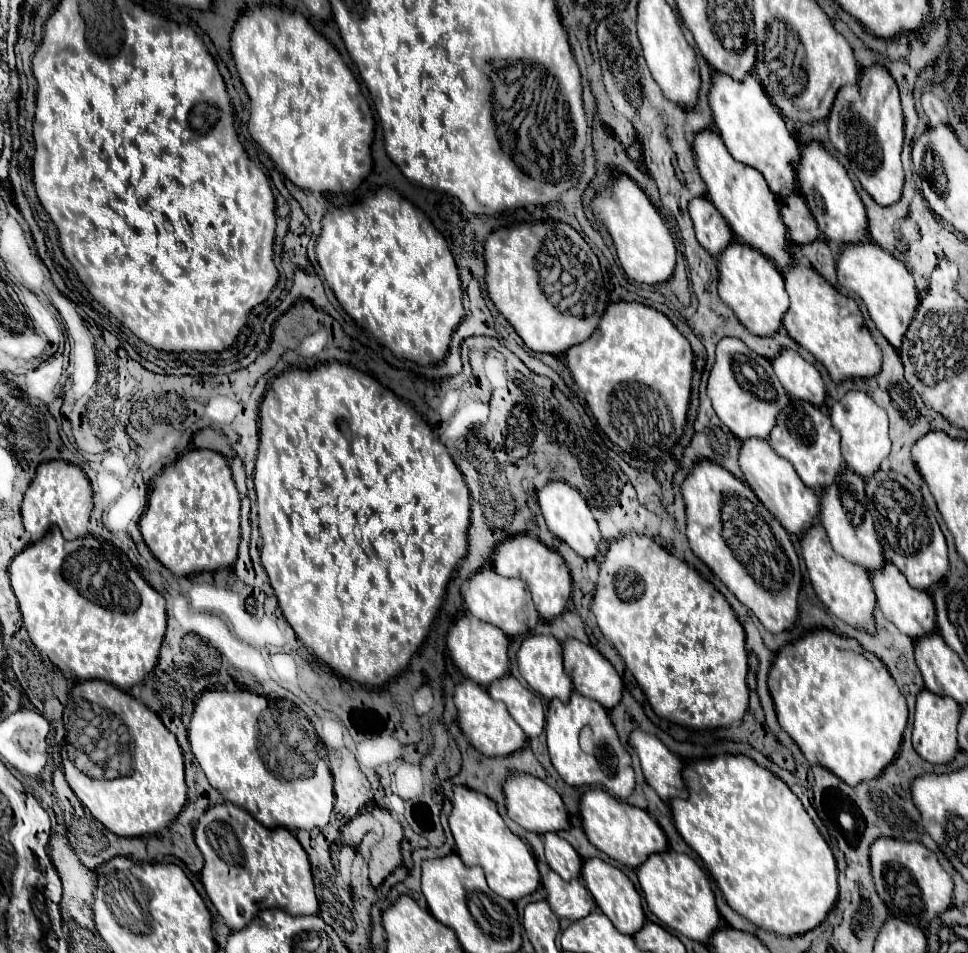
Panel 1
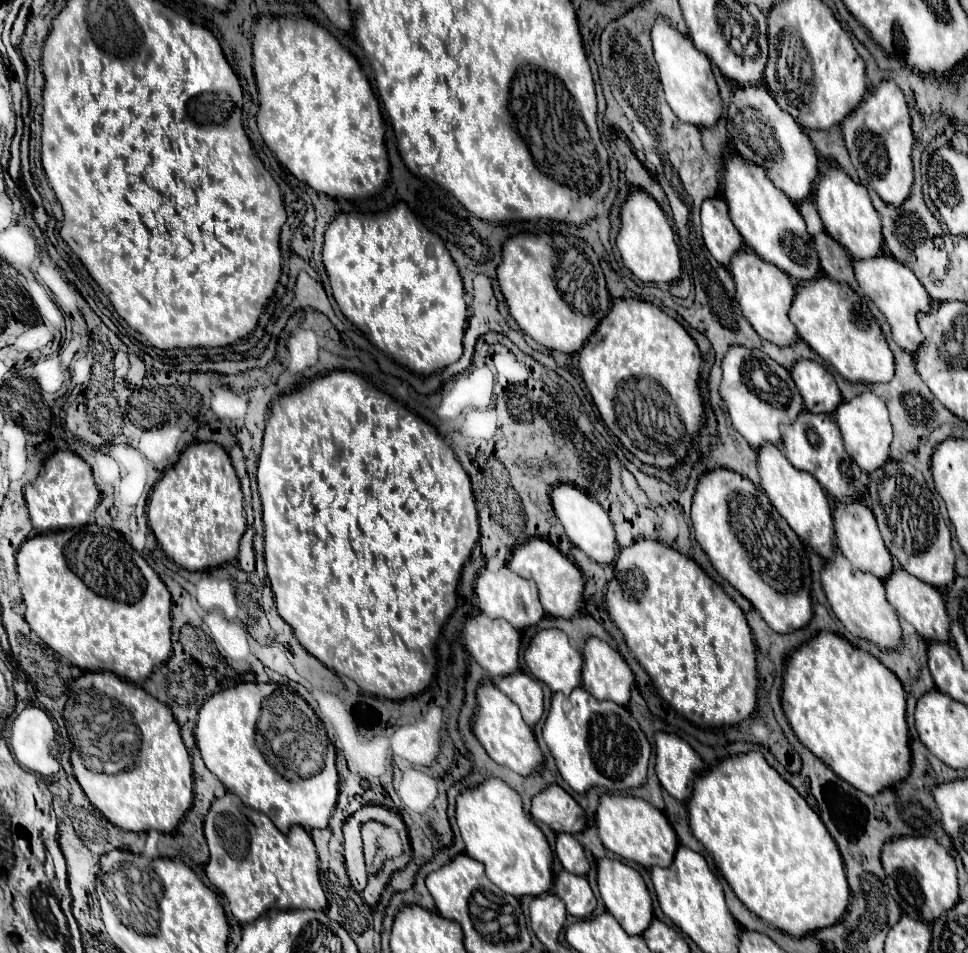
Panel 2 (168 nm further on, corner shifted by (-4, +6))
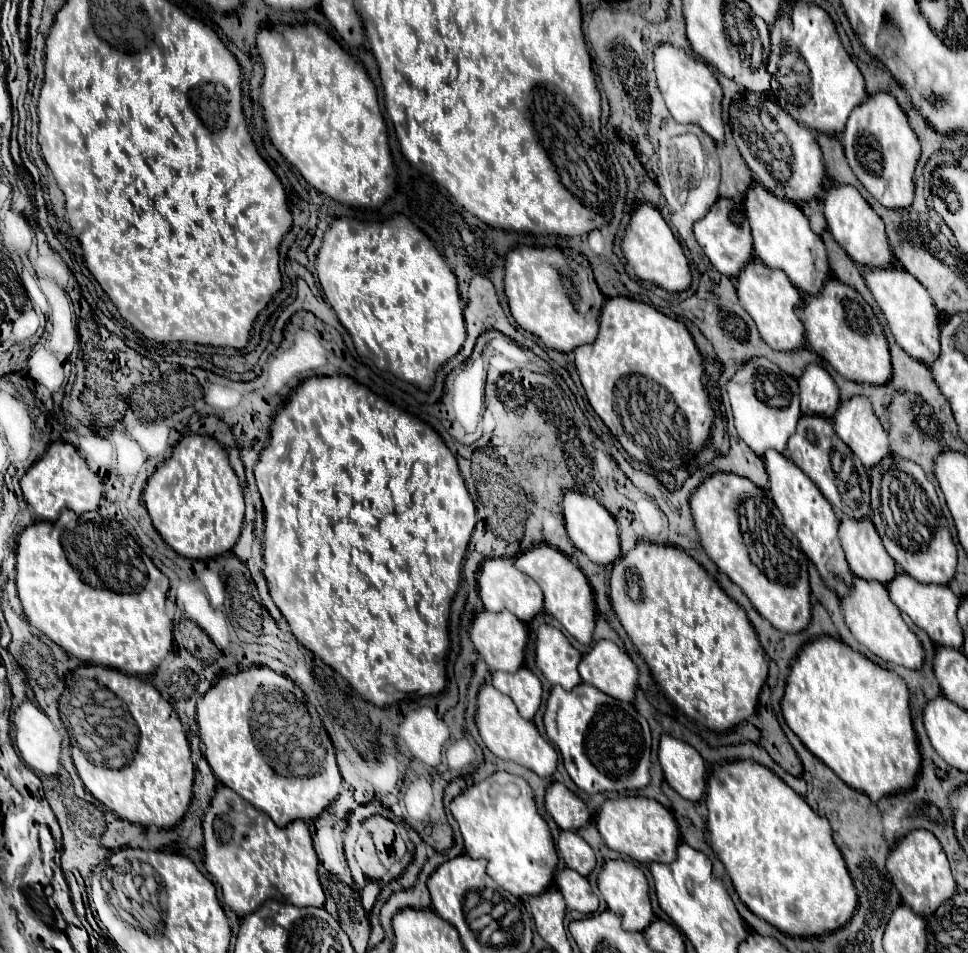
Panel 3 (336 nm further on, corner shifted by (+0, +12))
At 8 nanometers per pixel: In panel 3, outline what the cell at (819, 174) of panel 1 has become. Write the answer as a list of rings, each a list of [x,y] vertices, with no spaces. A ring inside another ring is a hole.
[[[832,184],[824,192],[824,216],[828,222],[828,230],[854,262],[872,268],[890,268],[894,264],[894,248],[886,238],[884,222],[866,204],[866,200],[854,186]]]

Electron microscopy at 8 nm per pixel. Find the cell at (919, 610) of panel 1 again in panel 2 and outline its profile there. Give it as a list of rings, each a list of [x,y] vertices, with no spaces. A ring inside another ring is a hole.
[[[900,566],[894,568],[894,572],[884,580],[884,586],[886,586],[886,598],[890,606],[898,612],[898,616],[910,622],[924,640],[946,642],[950,638],[948,636],[948,614],[944,612],[944,598],[936,588],[916,580],[914,576],[904,572],[904,568]]]

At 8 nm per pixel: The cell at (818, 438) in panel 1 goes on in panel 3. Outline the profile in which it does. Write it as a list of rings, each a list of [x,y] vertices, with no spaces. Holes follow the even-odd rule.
[[[802,416],[798,420],[798,428],[796,428],[796,434],[790,436],[788,440],[788,456],[790,460],[804,472],[808,474],[808,478],[820,488],[820,492],[828,498],[828,502],[842,510],[844,514],[852,514],[850,510],[850,504],[844,502],[842,498],[842,490],[838,486],[838,478],[832,470],[832,464],[830,464],[830,454],[832,454],[832,448],[834,448],[834,442],[836,442],[836,432],[832,428],[832,422],[826,420],[826,418],[820,418],[820,416]]]

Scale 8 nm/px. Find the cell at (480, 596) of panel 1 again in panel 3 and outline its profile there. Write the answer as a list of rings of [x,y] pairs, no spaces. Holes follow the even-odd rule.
[[[492,558],[486,560],[480,568],[478,578],[478,592],[484,602],[484,608],[488,612],[502,612],[510,610],[514,616],[518,616],[522,622],[530,622],[540,610],[542,610],[542,590],[532,578],[528,578],[524,572],[520,572],[514,566],[512,558]]]

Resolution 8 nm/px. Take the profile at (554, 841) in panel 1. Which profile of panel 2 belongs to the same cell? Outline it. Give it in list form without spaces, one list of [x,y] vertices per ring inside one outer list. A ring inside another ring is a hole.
[[[558,834],[556,836],[556,856],[560,858],[562,866],[578,876],[586,876],[588,860],[584,856],[584,848],[572,834]]]

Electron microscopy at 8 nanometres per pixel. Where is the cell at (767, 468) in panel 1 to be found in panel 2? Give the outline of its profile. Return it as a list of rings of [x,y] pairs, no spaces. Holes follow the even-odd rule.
[[[762,444],[758,448],[758,474],[760,474],[760,486],[764,494],[770,498],[772,506],[780,512],[780,516],[790,524],[790,528],[798,534],[800,540],[808,542],[812,550],[816,550],[822,558],[832,556],[834,548],[834,522],[832,522],[832,510],[828,504],[828,498],[818,484],[818,480],[812,478],[812,474],[804,474],[796,470],[784,452],[776,444]]]

